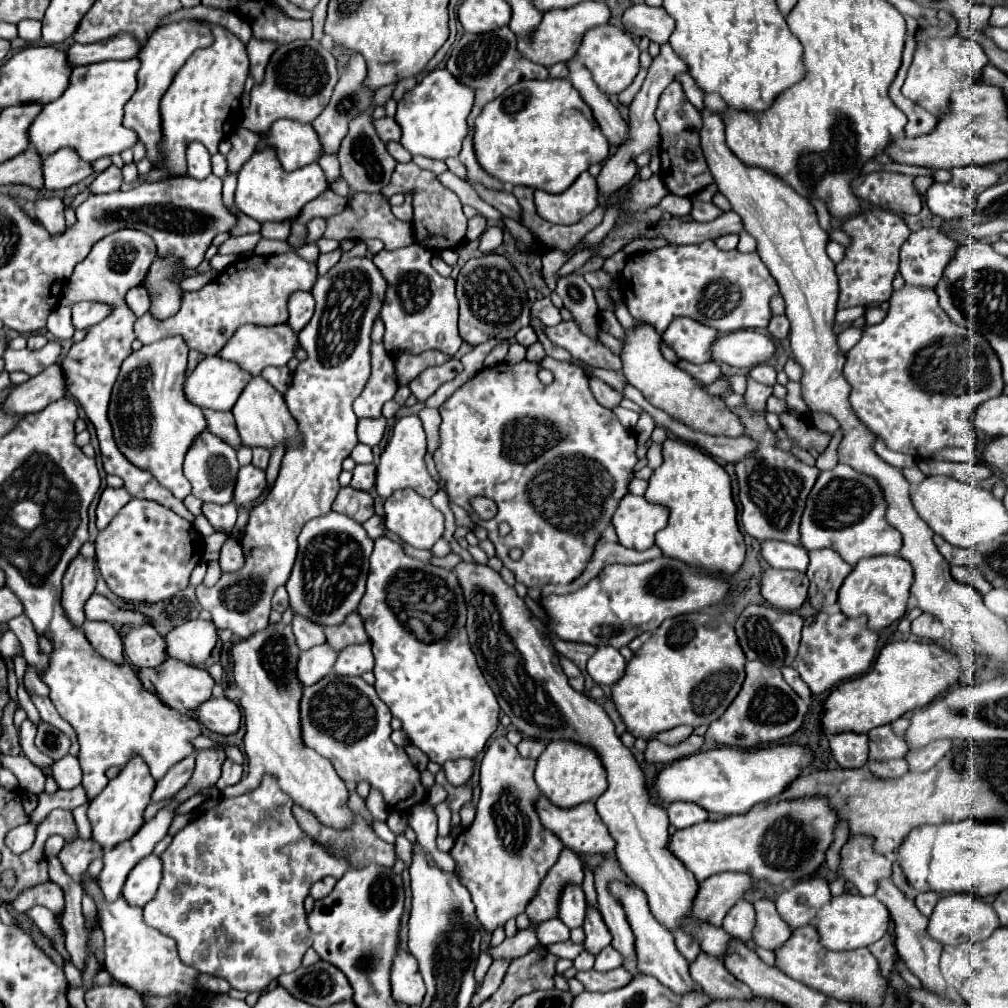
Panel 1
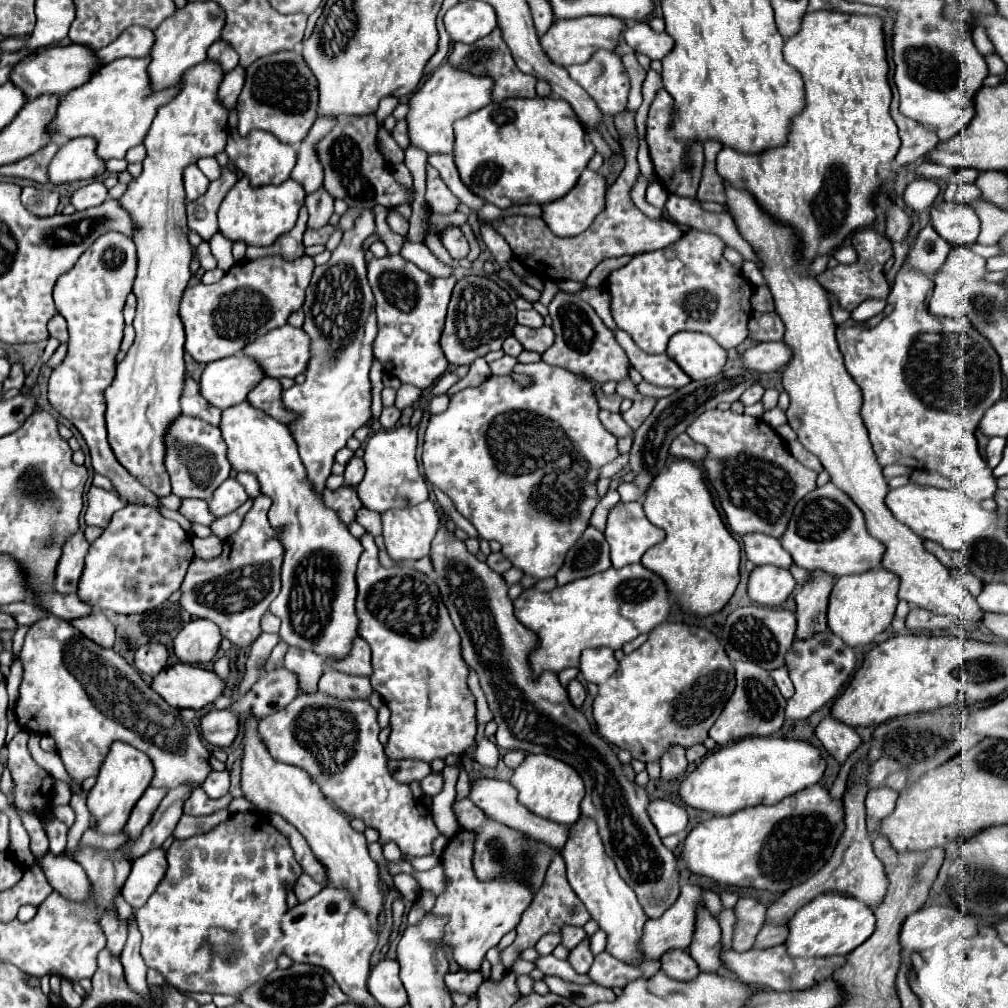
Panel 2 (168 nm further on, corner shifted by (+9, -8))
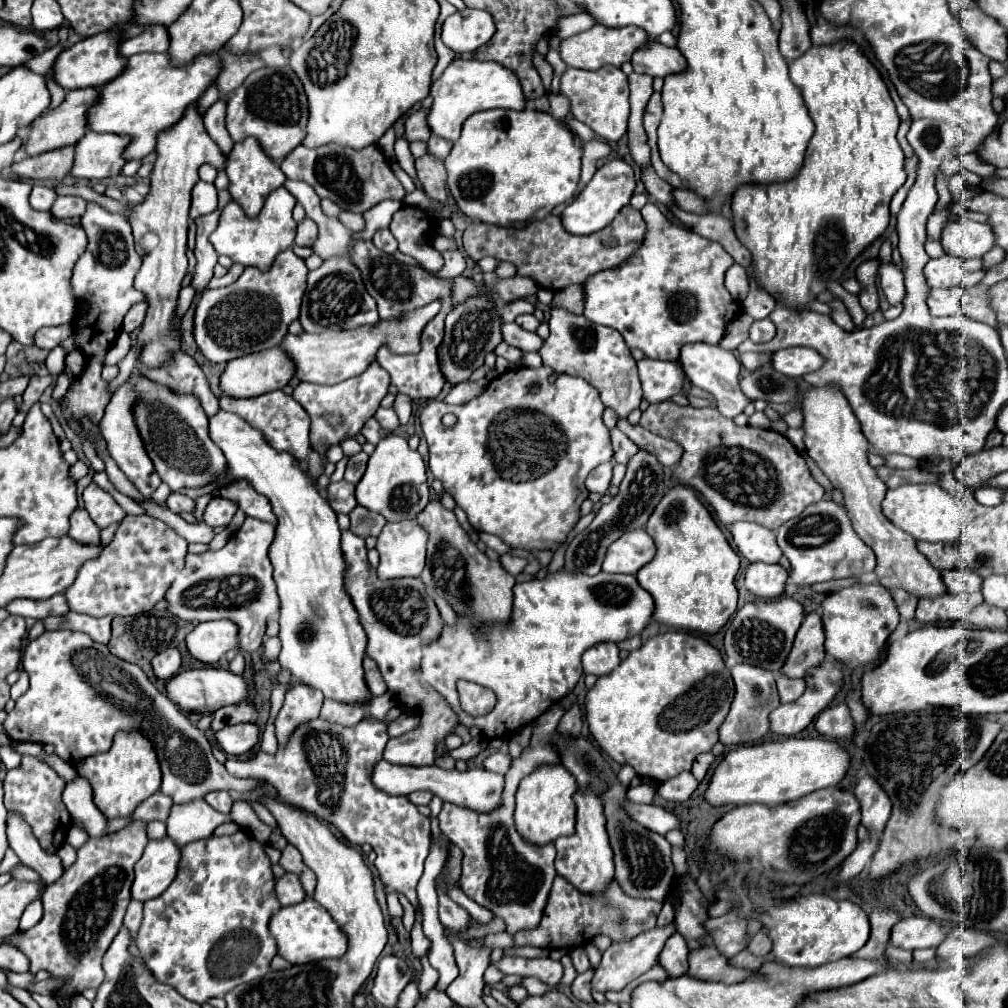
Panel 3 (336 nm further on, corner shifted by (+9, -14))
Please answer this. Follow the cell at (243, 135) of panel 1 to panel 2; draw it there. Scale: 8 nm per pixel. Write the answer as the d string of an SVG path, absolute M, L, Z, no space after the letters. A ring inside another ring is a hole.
M223 168L223 176L219 180L213 180L205 196L197 198L195 202L187 204L187 224L191 230L195 230L205 242L213 238L217 228L217 210L223 202L225 194L233 188L237 182L237 174Z

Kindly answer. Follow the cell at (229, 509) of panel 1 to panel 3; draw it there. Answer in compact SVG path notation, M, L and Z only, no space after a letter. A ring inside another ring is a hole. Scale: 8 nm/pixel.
M173 492L173 494L167 498L167 508L173 510L175 514L181 514L181 512L193 514L193 512L195 512L195 500L191 500L189 496L185 496L185 494L181 494L181 492Z

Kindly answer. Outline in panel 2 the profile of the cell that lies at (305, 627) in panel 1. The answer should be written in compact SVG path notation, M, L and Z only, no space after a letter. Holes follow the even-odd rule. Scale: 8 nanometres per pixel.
M289 648L285 656L285 668L289 668L297 676L301 692L317 692L317 682L323 674L321 656L317 656L315 652L301 652L297 648Z

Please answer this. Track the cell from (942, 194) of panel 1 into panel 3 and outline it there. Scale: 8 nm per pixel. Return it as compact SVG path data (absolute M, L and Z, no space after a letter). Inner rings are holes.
M967 218L947 220L941 232L941 244L947 254L959 258L981 258L995 246L995 234L989 224Z

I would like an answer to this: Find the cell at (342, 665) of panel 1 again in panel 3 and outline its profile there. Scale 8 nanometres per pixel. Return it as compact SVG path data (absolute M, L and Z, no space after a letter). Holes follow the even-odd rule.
M325 698L321 706L321 716L339 722L343 726L353 726L359 720L363 720L367 714L367 706L345 706L345 702L333 702L331 698Z

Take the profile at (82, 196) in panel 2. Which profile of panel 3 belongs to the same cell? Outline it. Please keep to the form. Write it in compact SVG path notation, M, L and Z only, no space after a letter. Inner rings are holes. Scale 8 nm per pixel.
M59 196L51 208L51 214L59 220L81 218L87 210L87 202L79 196Z

